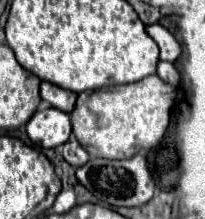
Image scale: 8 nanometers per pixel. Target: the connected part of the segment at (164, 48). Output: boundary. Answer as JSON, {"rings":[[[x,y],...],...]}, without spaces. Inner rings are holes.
{"rings":[[[149,24],[147,34],[157,42],[159,50],[161,50],[161,60],[175,62],[179,58],[181,44],[175,40],[175,36],[167,28],[163,28],[161,24]]]}

